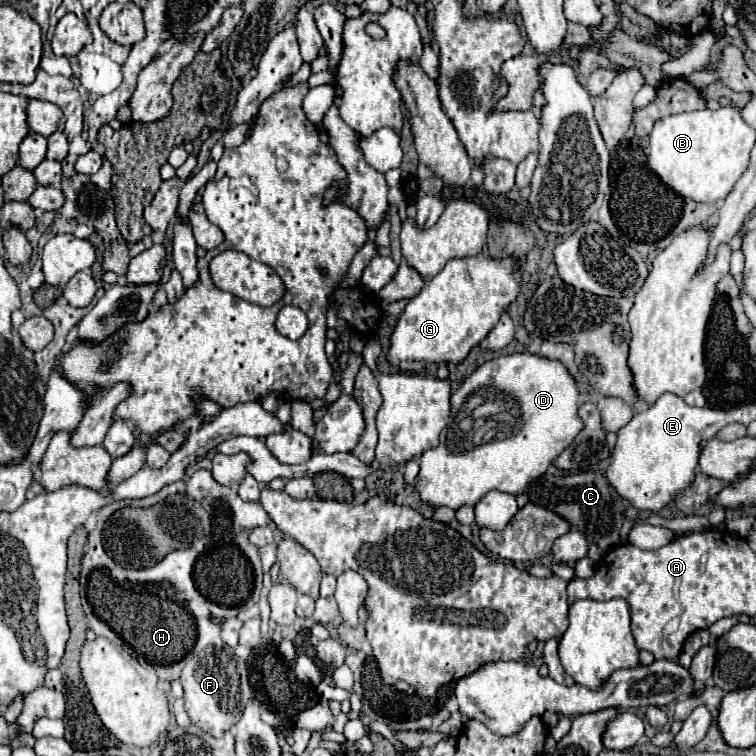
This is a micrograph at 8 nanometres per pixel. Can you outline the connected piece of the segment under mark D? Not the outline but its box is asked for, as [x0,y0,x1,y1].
[416,352,584,510]

